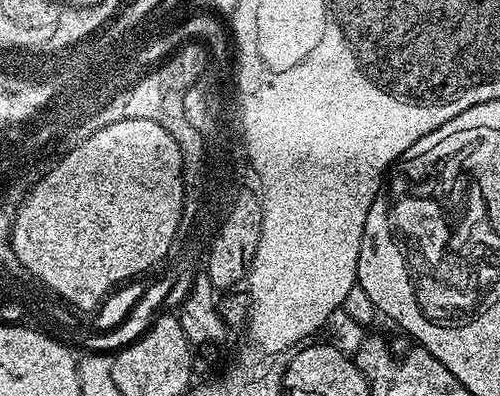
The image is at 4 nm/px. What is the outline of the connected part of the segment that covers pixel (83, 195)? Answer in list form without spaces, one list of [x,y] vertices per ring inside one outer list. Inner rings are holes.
[[[140,119],[117,121],[117,125],[111,126],[110,130],[99,131],[94,138],[89,139],[89,142],[79,145],[79,150],[67,159],[63,167],[59,167],[51,178],[46,179],[46,182],[38,187],[35,195],[39,195],[39,199],[47,199],[47,211],[23,211],[16,228],[16,248],[24,263],[38,272],[43,279],[47,279],[53,287],[67,295],[67,304],[71,304],[80,312],[91,311],[118,283],[123,283],[126,279],[149,270],[154,263],[168,258],[176,226],[182,217],[183,194],[183,154],[177,141],[173,141],[171,134],[161,129],[157,121],[141,121]]]

